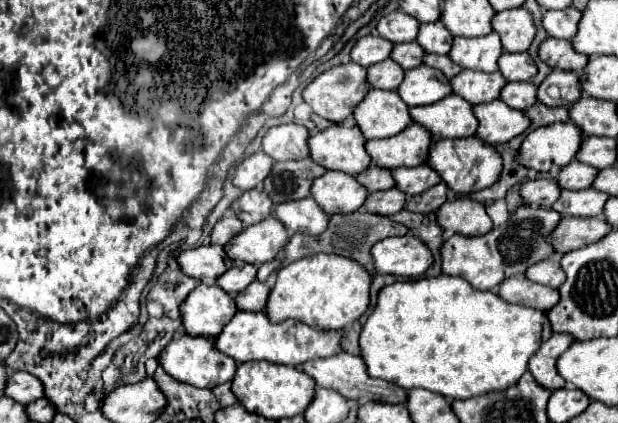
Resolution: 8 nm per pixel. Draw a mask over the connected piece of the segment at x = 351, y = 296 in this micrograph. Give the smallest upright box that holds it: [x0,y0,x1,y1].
[266,256,370,330]

